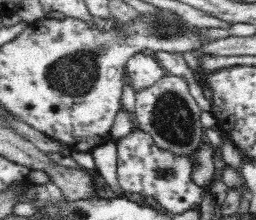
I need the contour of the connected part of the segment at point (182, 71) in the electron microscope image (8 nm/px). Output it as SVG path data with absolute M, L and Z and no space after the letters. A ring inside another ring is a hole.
M155 51L154 56L172 75L182 77L186 81L190 94L194 97L201 110L211 111L212 105L210 98L204 97L202 94L203 88L197 82L194 72L189 69L188 64L181 54L168 53L168 51Z

